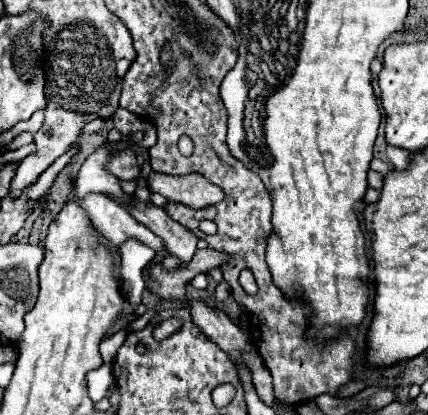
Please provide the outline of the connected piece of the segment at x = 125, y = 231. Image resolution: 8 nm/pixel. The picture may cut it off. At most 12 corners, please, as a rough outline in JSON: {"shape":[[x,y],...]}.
{"shape":[[90,194],[82,206],[114,246],[134,238],[156,254],[164,240],[108,196]]}

